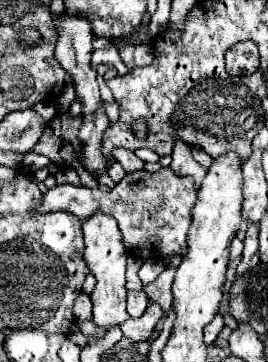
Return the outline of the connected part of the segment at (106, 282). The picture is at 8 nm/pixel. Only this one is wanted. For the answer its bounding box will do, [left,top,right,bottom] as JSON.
[83,211,129,329]

